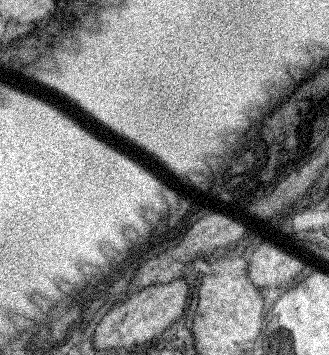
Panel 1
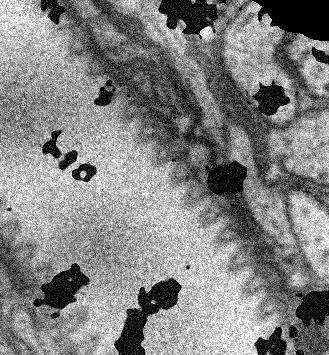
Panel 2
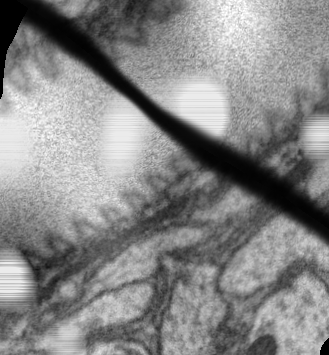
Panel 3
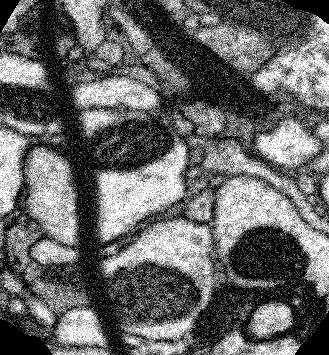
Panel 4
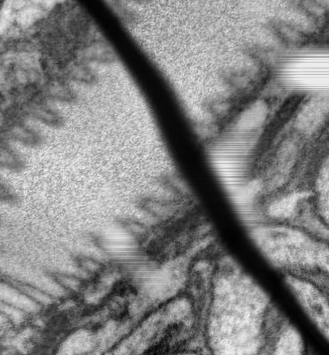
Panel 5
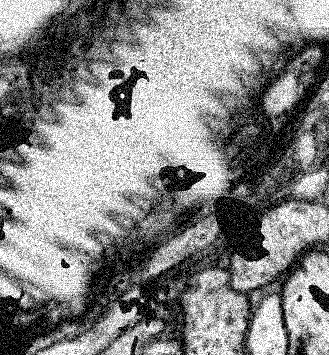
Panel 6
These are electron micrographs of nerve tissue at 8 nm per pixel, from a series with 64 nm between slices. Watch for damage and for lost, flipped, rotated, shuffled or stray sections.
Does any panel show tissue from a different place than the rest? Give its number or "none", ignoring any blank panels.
4

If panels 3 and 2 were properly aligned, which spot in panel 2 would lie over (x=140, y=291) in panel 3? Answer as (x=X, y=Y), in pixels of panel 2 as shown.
(x=301, y=212)

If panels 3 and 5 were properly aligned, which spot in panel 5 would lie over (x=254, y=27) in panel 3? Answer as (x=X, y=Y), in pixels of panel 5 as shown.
(x=190, y=16)

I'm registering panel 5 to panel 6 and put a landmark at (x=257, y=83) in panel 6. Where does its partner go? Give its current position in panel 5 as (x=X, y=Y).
(x=224, y=107)

